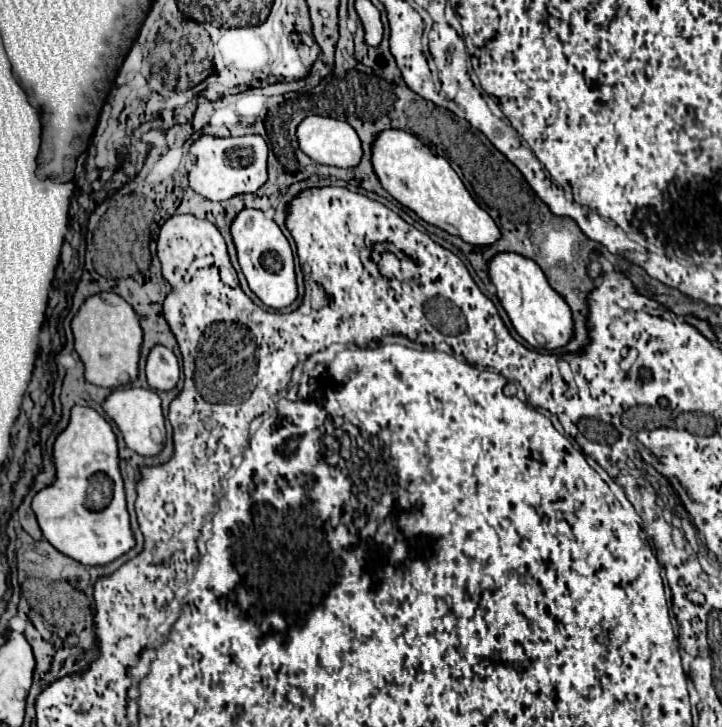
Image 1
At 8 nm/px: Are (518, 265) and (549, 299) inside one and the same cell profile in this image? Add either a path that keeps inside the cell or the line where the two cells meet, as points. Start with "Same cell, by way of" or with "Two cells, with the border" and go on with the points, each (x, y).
Same cell, by way of (536, 280)

